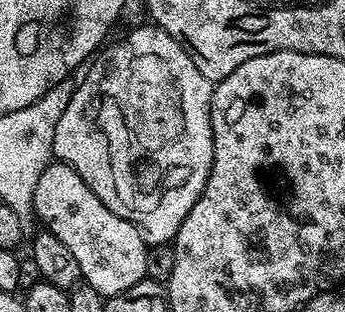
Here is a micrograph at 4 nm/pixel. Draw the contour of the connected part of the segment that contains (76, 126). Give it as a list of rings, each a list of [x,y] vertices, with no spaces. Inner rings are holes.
[[[155,25],[142,26],[93,58],[58,120],[52,153],[71,165],[113,214],[136,225],[151,246],[173,240],[206,185],[214,161],[210,115],[214,85],[167,32]]]

